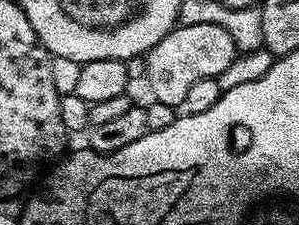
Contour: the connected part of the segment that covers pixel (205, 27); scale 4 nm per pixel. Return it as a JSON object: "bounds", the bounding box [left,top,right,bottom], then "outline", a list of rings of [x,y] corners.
{"bounds":[143,24,239,109],"outline":[[[181,24],[164,36],[158,44],[143,57],[145,63],[145,80],[149,83],[149,88],[153,91],[151,94],[153,100],[163,102],[167,106],[175,109],[181,108],[183,98],[187,98],[187,90],[191,90],[194,82],[200,82],[202,78],[211,78],[212,76],[224,77],[224,72],[233,64],[233,59],[238,59],[239,53],[231,34],[223,30],[223,26],[211,26],[210,24]]]}

